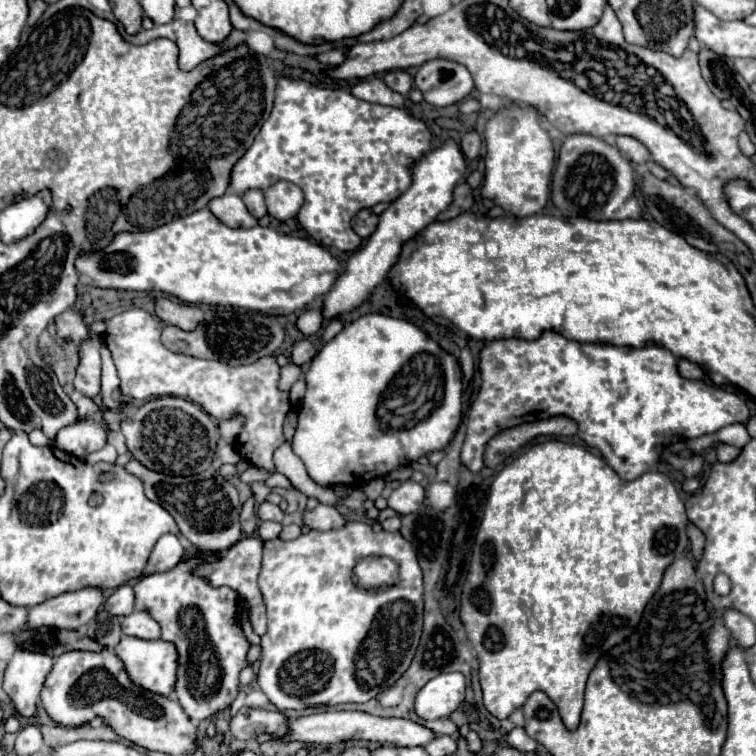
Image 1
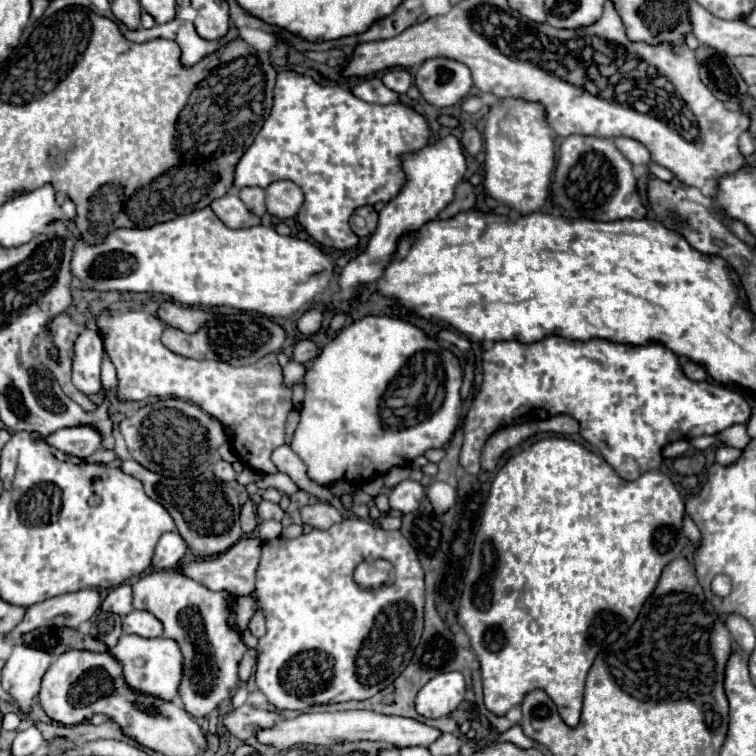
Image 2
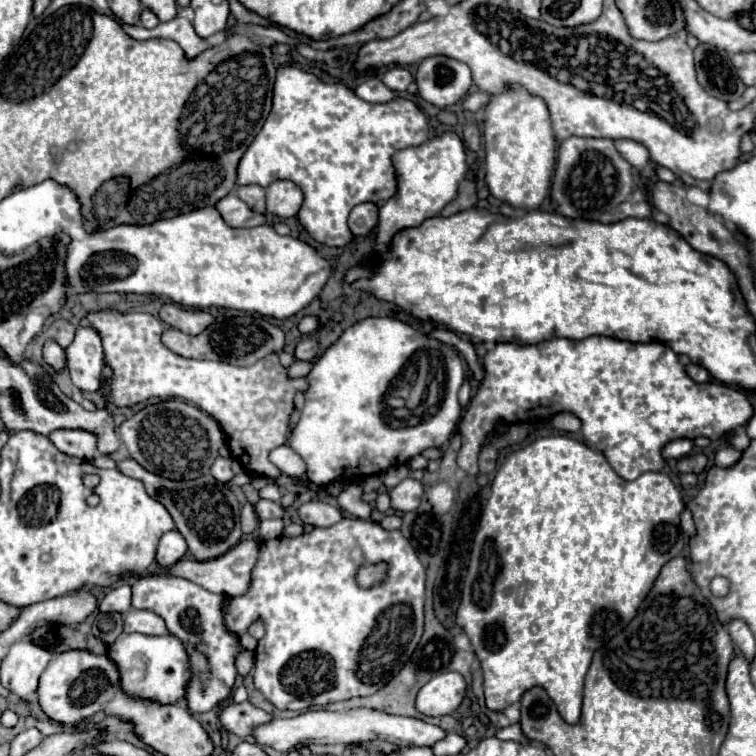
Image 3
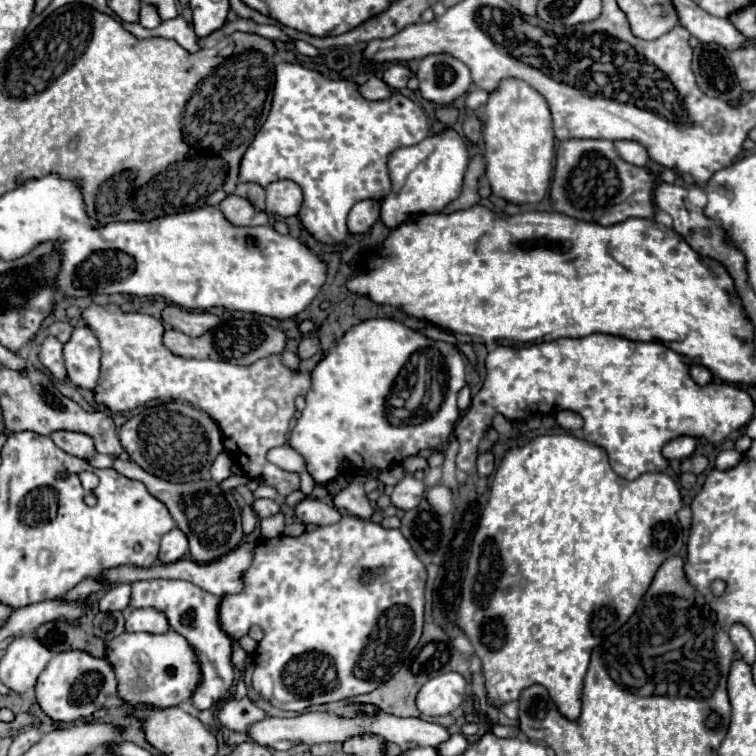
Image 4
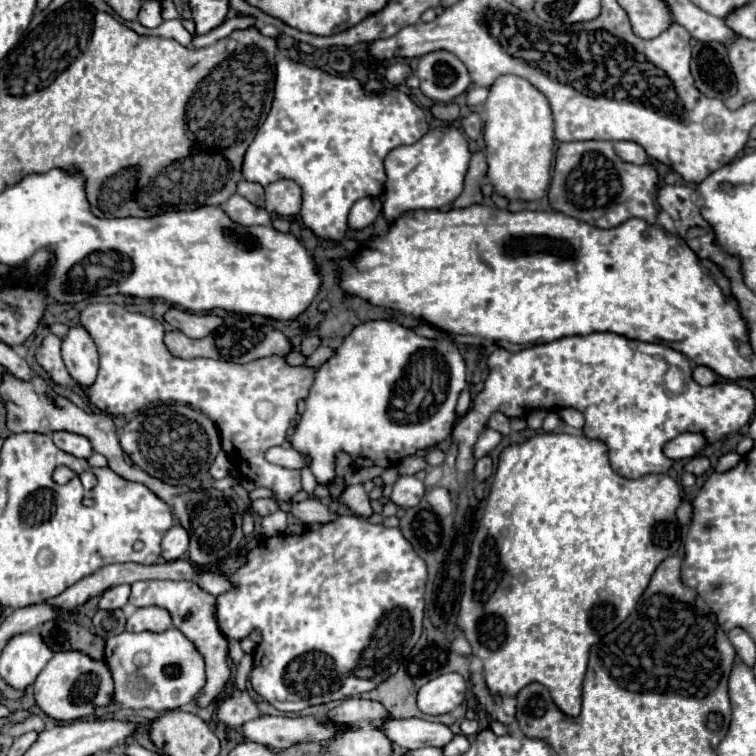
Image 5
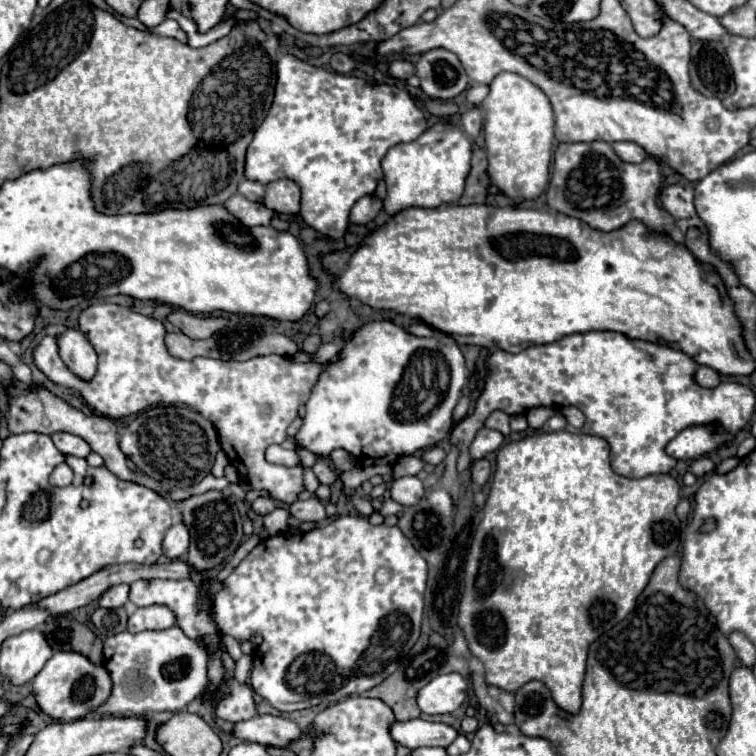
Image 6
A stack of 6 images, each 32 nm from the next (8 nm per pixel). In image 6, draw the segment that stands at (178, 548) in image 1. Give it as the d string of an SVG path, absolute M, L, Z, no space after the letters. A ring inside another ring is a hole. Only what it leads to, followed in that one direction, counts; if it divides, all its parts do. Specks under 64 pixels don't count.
M184 522L174 524L174 526L166 532L166 536L164 536L164 542L162 542L164 554L166 554L168 558L180 558L180 556L184 556L186 550L188 550L188 538L190 538L190 534L188 534L186 524L184 524Z

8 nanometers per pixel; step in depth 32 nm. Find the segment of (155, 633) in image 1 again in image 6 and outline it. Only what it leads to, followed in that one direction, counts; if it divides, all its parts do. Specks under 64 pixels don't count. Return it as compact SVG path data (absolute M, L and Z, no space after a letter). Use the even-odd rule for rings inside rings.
M154 604L146 608L138 608L128 620L128 632L142 632L142 630L166 630L176 624L176 616L170 608Z

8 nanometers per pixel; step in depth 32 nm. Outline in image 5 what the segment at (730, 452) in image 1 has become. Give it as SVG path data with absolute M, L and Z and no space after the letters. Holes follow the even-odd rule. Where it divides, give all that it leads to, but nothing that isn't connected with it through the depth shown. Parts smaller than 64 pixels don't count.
M726 454L726 456L722 456L722 458L718 460L716 470L718 470L718 472L728 472L728 468L734 468L740 460L742 460L742 458L740 458L738 454Z

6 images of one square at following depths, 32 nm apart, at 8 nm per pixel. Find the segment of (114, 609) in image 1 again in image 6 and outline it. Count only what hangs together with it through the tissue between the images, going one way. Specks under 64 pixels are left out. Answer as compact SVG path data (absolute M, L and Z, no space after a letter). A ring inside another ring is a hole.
M118 584L118 586L108 588L100 598L100 606L110 608L110 610L118 608L118 606L124 606L126 600L128 600L128 590L130 590L128 584Z

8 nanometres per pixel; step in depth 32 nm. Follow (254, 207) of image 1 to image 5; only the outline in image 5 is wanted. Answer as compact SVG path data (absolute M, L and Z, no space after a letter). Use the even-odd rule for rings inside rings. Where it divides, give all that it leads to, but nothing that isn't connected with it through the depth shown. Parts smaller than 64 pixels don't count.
M242 180L238 184L238 194L244 196L246 200L250 200L252 204L256 206L264 206L264 186L256 184L256 182L248 182L248 180Z

